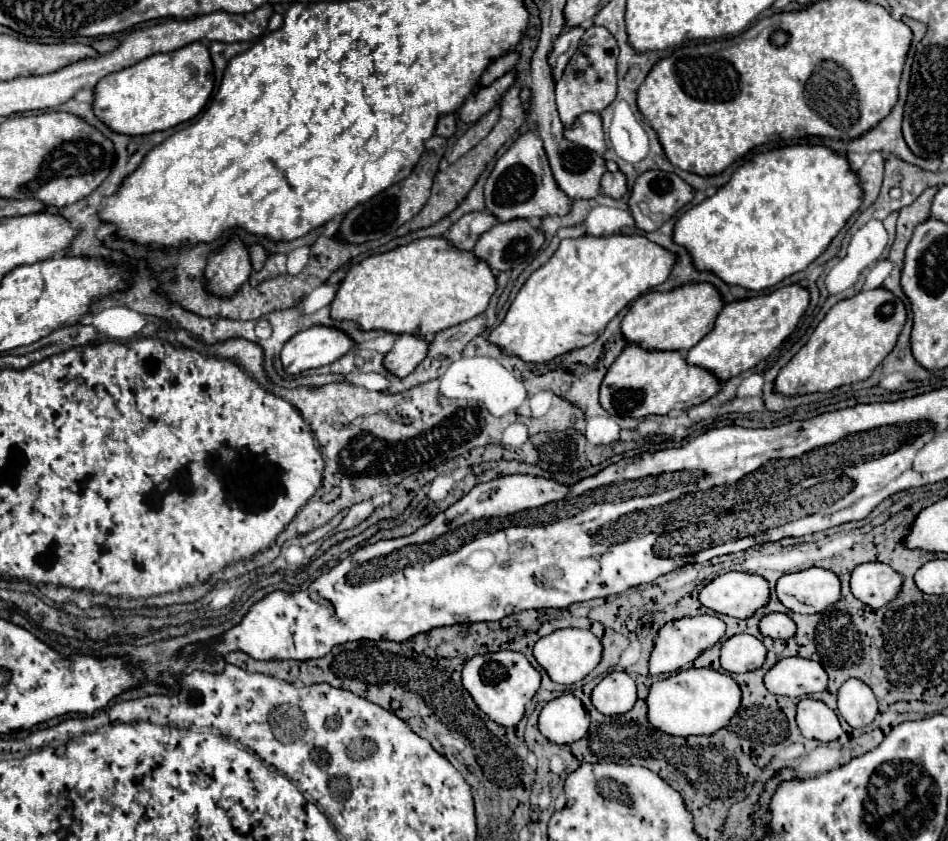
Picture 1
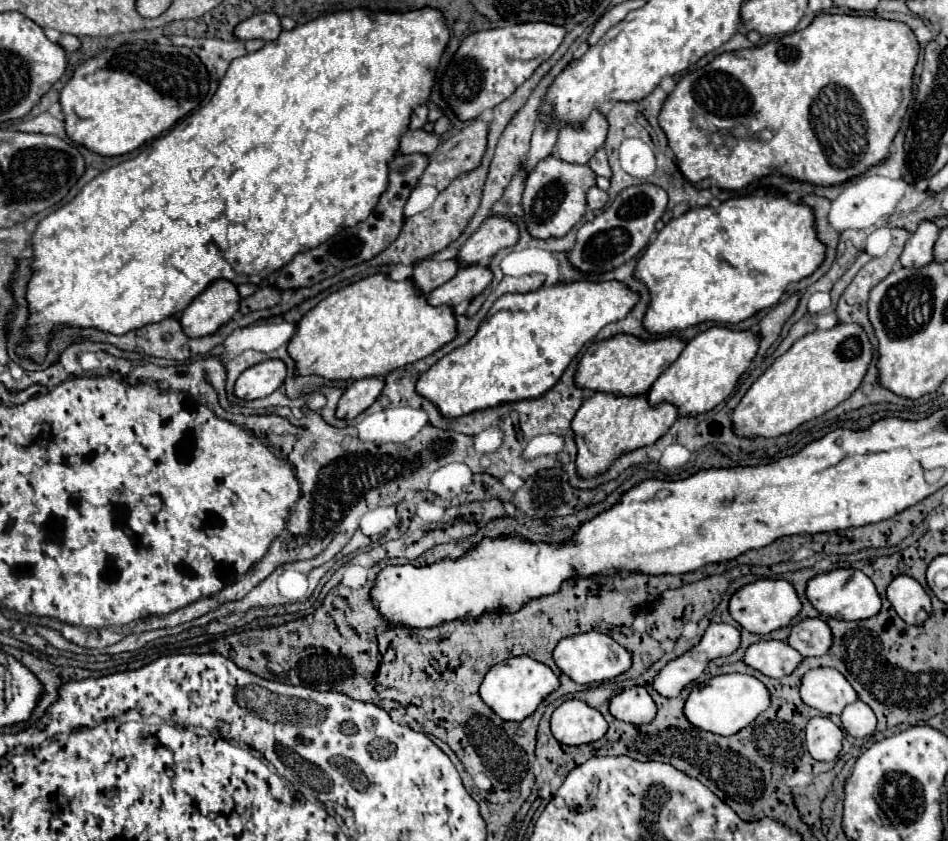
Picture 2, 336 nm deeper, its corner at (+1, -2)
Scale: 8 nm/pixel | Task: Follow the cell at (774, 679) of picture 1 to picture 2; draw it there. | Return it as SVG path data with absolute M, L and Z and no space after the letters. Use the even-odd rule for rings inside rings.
M833 668L809 670L801 680L799 694L807 706L823 714L841 714L845 706L857 700L853 686L839 670Z

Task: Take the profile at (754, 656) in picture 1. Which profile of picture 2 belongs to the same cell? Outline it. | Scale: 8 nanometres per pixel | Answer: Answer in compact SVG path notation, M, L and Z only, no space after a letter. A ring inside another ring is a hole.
M763 640L751 644L743 656L743 662L747 666L771 678L783 678L791 674L801 660L803 656L781 640Z

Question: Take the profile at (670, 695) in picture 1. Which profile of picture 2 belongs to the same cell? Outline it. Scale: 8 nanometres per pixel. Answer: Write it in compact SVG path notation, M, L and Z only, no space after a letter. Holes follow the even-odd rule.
M723 674L693 686L689 698L685 700L683 714L693 726L701 730L707 730L719 736L731 736L731 734L737 734L747 724L751 724L761 712L769 708L769 704L771 704L769 692L757 678L745 676L745 674Z

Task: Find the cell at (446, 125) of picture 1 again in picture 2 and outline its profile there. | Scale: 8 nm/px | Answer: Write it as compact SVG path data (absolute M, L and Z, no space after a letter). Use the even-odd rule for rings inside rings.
M423 104L423 106L417 106L415 112L411 114L411 124L409 128L411 130L417 130L417 128L423 128L427 124L427 114L429 114L429 108Z

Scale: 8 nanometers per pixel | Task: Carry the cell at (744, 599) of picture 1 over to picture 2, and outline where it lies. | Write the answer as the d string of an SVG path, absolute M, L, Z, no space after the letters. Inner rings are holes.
M761 578L757 582L751 582L743 588L739 588L731 600L729 600L729 614L735 622L739 622L745 630L753 634L769 634L773 630L779 630L787 626L801 610L801 602L793 590L793 586L787 580L771 580Z

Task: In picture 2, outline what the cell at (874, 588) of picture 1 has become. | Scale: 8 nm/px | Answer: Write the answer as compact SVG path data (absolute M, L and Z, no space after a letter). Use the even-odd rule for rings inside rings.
M895 576L887 586L887 600L901 620L919 626L931 614L931 598L911 576Z

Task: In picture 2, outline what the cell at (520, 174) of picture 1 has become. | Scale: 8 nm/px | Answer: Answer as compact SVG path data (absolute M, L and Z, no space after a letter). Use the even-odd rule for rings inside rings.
M491 214L483 220L477 232L463 244L457 258L461 264L483 264L503 248L519 240L519 226L505 216Z

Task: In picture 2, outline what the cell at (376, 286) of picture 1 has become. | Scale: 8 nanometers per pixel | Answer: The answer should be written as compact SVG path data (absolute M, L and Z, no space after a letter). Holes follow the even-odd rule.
M373 274L353 282L321 300L309 310L297 326L297 334L289 342L289 354L297 362L297 374L317 374L329 380L351 380L369 376L387 376L391 370L409 362L417 362L457 336L457 318L451 306L431 306L413 286L413 278L401 282L391 280L387 274Z

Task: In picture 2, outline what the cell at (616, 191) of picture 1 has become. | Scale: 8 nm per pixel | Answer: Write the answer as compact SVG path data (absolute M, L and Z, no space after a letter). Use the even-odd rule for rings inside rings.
M597 186L589 188L589 192L587 192L587 204L589 204L589 208L601 210L607 204L607 200L609 200L609 194L605 190L601 190Z

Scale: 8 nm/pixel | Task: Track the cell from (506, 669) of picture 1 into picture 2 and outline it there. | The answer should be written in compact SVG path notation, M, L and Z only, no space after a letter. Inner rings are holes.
M517 656L517 658L507 658L505 662L495 664L485 674L485 680L479 688L479 696L499 718L511 720L511 722L521 722L537 710L537 706L543 702L543 698L547 694L551 694L557 688L559 688L559 680L549 666L537 662L529 656Z

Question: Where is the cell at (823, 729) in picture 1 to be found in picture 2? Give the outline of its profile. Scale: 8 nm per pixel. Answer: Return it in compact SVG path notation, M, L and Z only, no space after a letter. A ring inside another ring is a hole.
M815 716L807 724L807 750L815 760L835 760L841 752L843 732L827 716Z

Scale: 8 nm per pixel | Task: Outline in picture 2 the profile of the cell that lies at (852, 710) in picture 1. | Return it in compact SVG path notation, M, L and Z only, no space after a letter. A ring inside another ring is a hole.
M861 700L849 704L841 712L841 720L843 720L843 728L851 736L855 736L855 738L867 738L867 736L871 736L873 730L875 730L875 726L877 726L873 710L865 702L861 702Z

